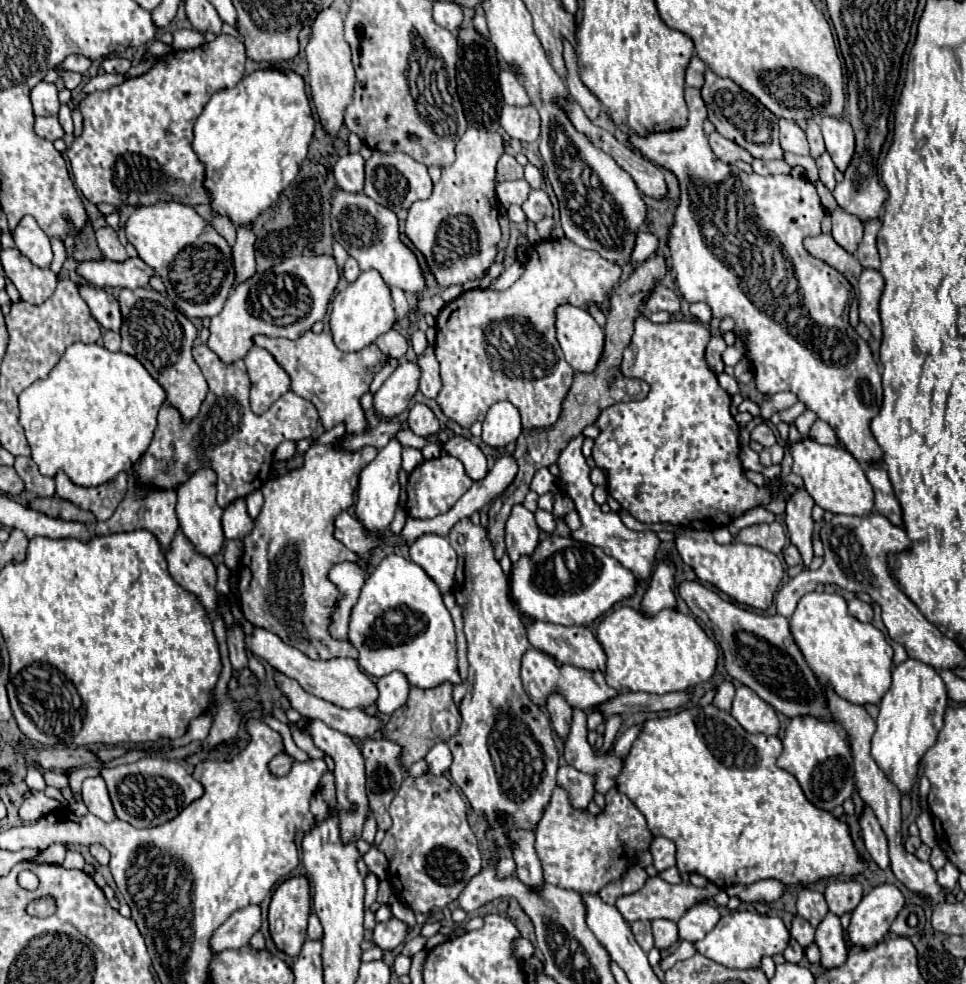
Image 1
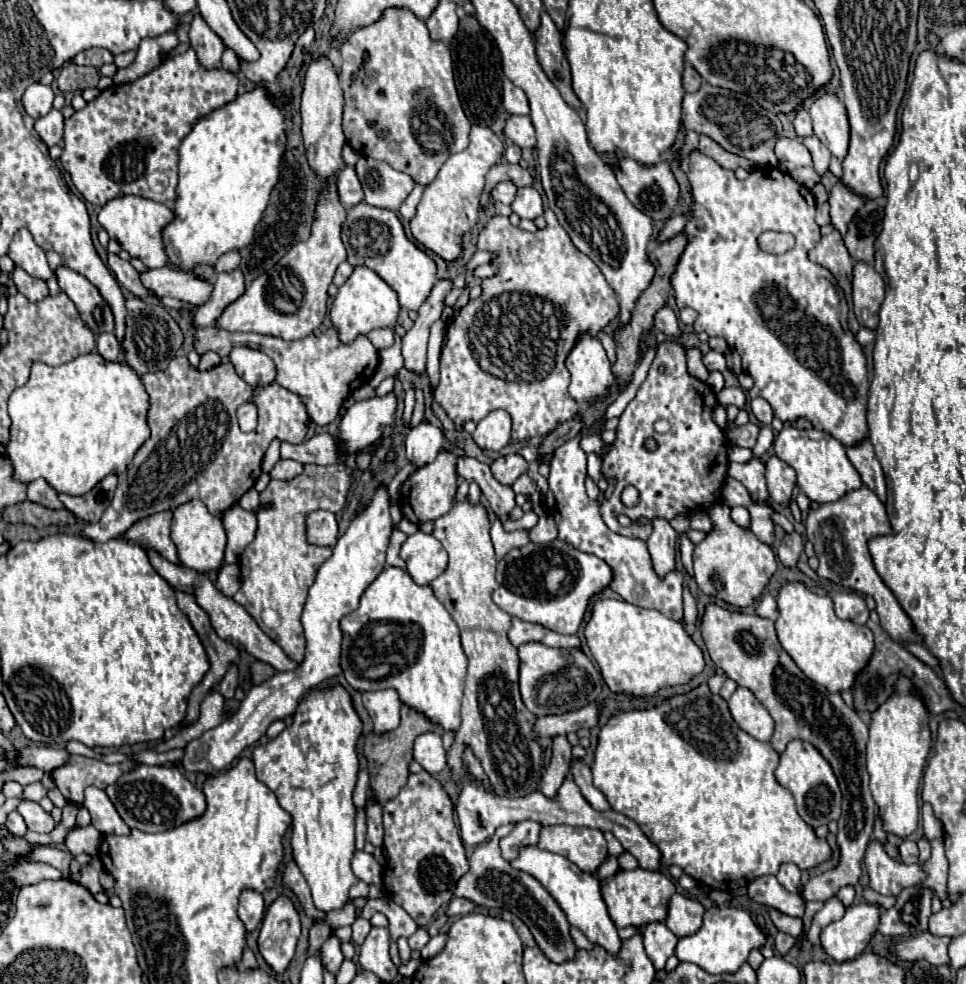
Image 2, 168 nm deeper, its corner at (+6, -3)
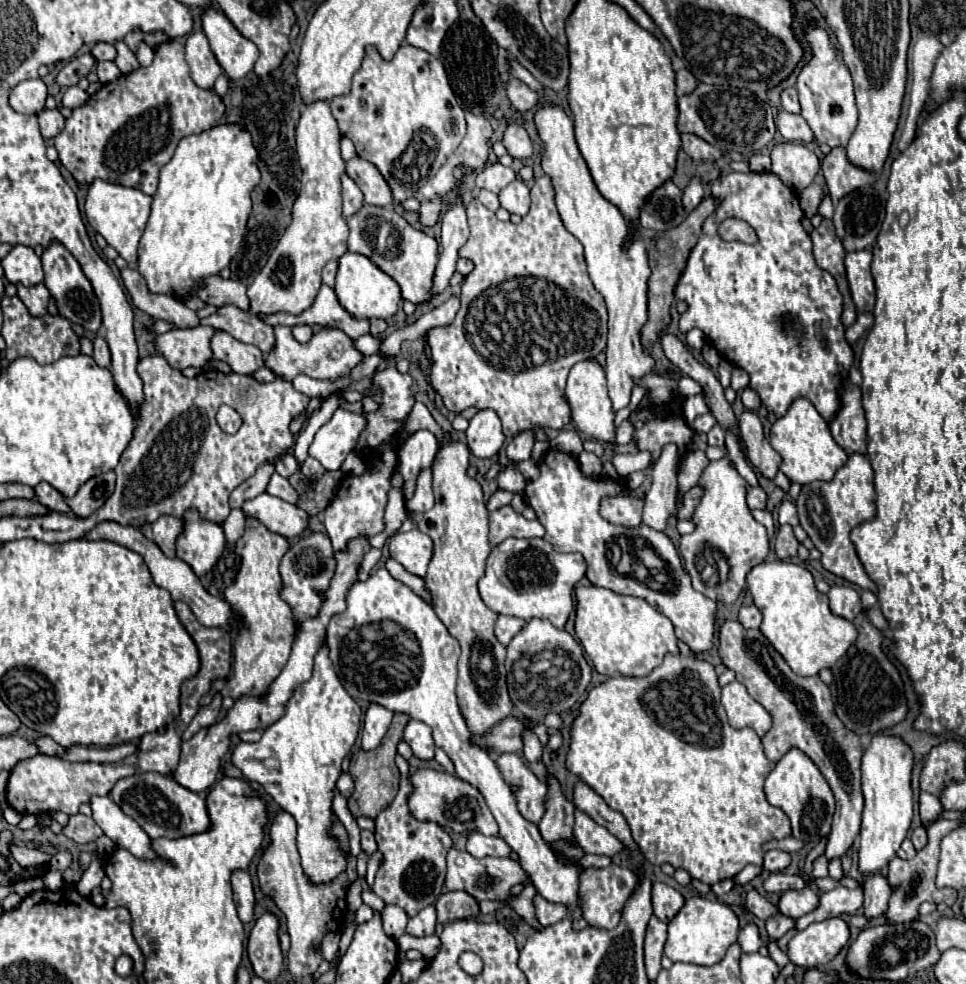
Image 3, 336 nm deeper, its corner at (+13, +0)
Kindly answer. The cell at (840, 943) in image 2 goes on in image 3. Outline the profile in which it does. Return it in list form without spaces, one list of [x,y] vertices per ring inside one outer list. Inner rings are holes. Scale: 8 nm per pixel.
[[[841,916],[815,922],[793,936],[787,956],[795,966],[801,968],[823,966],[847,946],[849,936],[849,922]]]

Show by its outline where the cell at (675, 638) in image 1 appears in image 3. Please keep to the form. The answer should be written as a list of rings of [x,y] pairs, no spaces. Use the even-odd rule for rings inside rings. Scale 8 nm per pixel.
[[[577,586],[575,596],[577,596],[575,632],[599,674],[609,678],[611,676],[643,678],[663,662],[665,654],[679,654],[671,620],[659,614],[645,600],[633,596],[619,596],[611,590],[597,586]]]

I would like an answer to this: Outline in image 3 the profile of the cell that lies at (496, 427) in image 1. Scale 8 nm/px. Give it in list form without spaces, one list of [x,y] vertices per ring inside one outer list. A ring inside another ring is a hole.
[[[479,410],[467,428],[467,446],[479,458],[491,458],[499,452],[505,436],[495,410]]]

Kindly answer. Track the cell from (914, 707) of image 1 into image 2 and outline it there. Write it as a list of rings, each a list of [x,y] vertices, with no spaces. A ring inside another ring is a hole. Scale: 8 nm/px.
[[[898,681],[894,697],[890,697],[890,701],[886,701],[886,705],[872,715],[870,723],[870,739],[866,743],[870,791],[874,795],[884,831],[900,839],[912,835],[920,819],[918,787],[932,745],[928,717],[926,705],[910,693],[910,685],[906,685],[906,681]]]

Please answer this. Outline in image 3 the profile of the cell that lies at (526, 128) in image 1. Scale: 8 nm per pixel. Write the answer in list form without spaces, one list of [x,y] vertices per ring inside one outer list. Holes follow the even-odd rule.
[[[509,122],[503,136],[503,144],[513,158],[529,158],[533,154],[533,144],[523,124]]]

